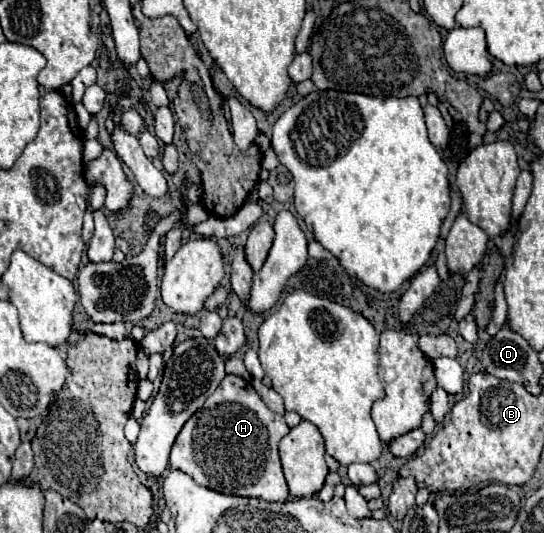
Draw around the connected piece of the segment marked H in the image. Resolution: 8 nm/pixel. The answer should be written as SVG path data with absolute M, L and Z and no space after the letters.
M226 376L180 430L170 452L170 464L204 488L284 504L288 486L278 458L278 442L288 432L284 416L272 412L250 382L240 376Z

